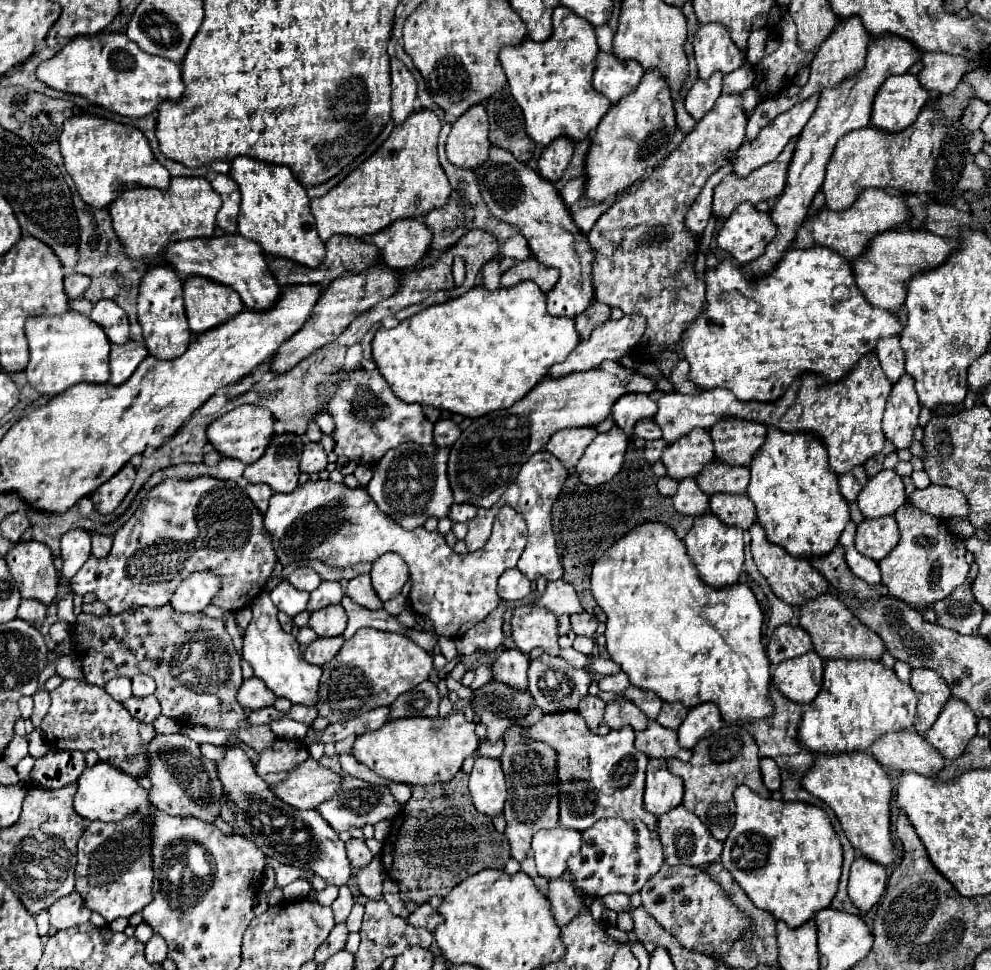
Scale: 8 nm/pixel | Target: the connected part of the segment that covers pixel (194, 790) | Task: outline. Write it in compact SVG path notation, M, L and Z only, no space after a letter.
M158 735L148 749L152 751L152 763L148 777L152 779L150 801L164 813L176 817L196 817L206 823L214 823L220 815L222 785L216 773L214 761L200 753L198 743L190 741L186 735Z

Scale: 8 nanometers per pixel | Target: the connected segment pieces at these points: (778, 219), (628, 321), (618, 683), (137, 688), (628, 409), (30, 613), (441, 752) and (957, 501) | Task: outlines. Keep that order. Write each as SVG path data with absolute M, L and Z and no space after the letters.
M884 35L880 39L872 39L870 45L868 45L866 67L856 77L846 79L836 89L824 89L820 93L818 107L816 107L814 115L810 117L810 121L806 123L804 131L800 133L800 137L796 141L794 157L790 161L788 175L786 175L786 189L778 197L778 203L774 205L774 209L770 211L772 223L778 227L778 233L766 245L766 253L760 255L758 261L752 261L750 265L744 265L744 269L748 269L748 277L762 277L764 273L768 273L768 269L772 269L772 265L776 265L776 261L780 261L780 257L784 257L784 253L788 251L788 247L792 245L792 241L796 237L798 227L806 219L806 213L808 213L808 207L810 207L814 195L822 187L826 165L832 157L836 141L842 135L850 133L852 129L860 129L860 127L870 125L872 101L874 101L876 93L880 91L880 85L892 75L906 73L918 61L918 57L920 57L918 49L914 49L912 43L908 43L908 41L904 41L896 35L888 35L888 37Z
M624 315L620 321L606 321L604 325L598 325L590 339L582 339L576 349L566 357L566 361L552 365L550 369L550 377L564 377L568 373L574 371L590 371L594 367L598 367L602 361L610 359L610 361L618 361L622 355L626 355L630 349L634 349L640 343L640 337L644 335L644 317L640 315Z
M616 673L616 675L608 675L608 677L602 677L598 681L598 687L600 691L624 691L626 687L630 687L630 681L624 673Z
M136 675L132 677L132 695L134 697L146 697L152 695L156 689L156 683L148 675Z
M628 393L616 401L612 407L612 417L616 425L632 439L632 425L642 419L650 419L656 415L656 401L642 393Z
M24 599L24 601L20 603L18 617L24 619L24 621L28 621L30 625L34 625L34 623L42 623L44 617L46 617L46 607L44 607L40 601Z
M452 711L448 717L408 717L408 719L396 719L384 723L380 729L364 733L354 743L354 757L358 763L366 765L368 769L376 771L382 779L390 783L406 783L406 785L434 785L434 783L448 783L454 779L454 775L462 769L462 763L466 757L470 757L478 749L478 735L474 733L476 723L466 719L462 711Z
M930 485L926 489L914 491L914 495L908 501L920 507L924 513L930 513L940 519L950 519L950 517L966 519L968 517L968 501L964 493L952 487Z

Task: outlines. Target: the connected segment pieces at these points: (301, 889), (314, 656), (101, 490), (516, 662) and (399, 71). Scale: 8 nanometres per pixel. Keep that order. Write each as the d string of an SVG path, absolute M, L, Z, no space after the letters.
M296 879L288 887L284 887L282 891L284 891L284 899L302 899L310 893L310 885L304 879Z
M318 637L304 649L304 659L312 665L324 665L340 651L344 637Z
M124 465L108 483L100 485L92 495L90 499L94 501L94 509L102 515L108 515L112 513L120 503L122 499L126 497L126 493L132 489L134 485L134 479L136 479L136 469L134 465Z
M506 649L492 665L492 673L494 673L492 679L510 685L516 691L528 691L526 671L528 671L528 657L520 651Z
M392 59L392 121L402 125L414 111L416 81L412 73L398 61Z

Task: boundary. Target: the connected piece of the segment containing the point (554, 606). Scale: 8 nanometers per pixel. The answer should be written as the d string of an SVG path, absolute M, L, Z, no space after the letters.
M552 581L546 587L546 593L536 601L536 605L550 609L554 615L572 615L572 613L582 613L580 599L576 595L576 589L568 581Z

